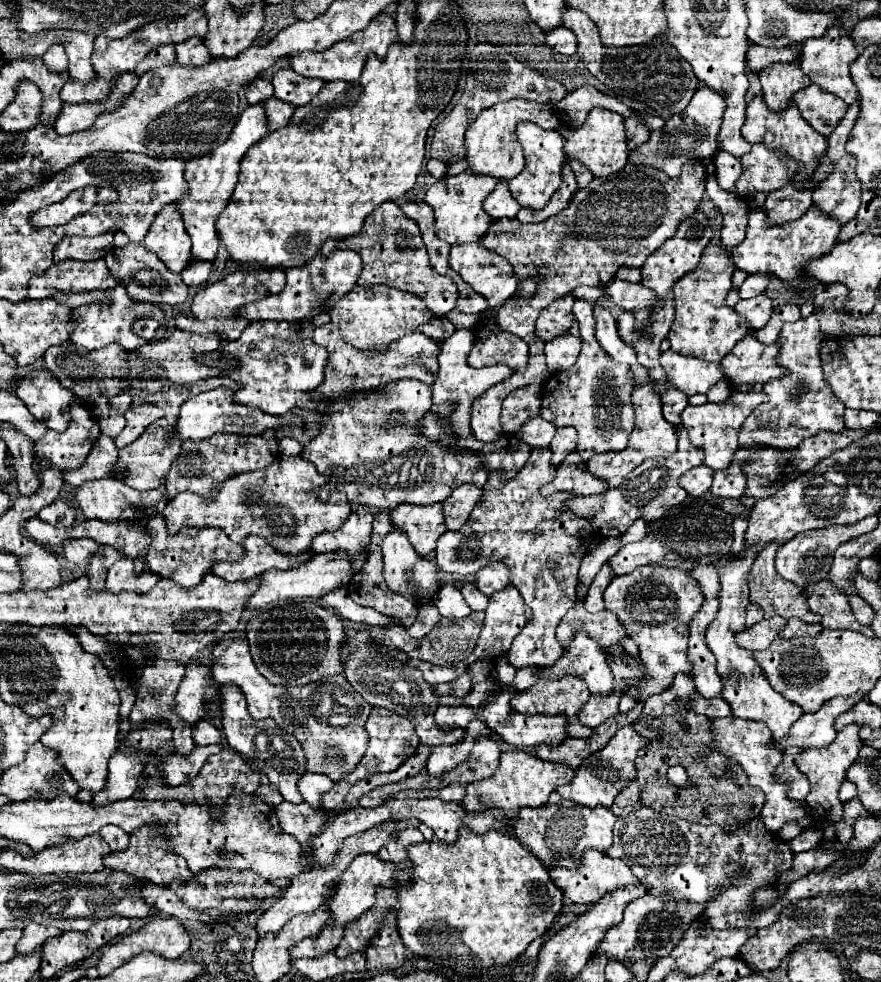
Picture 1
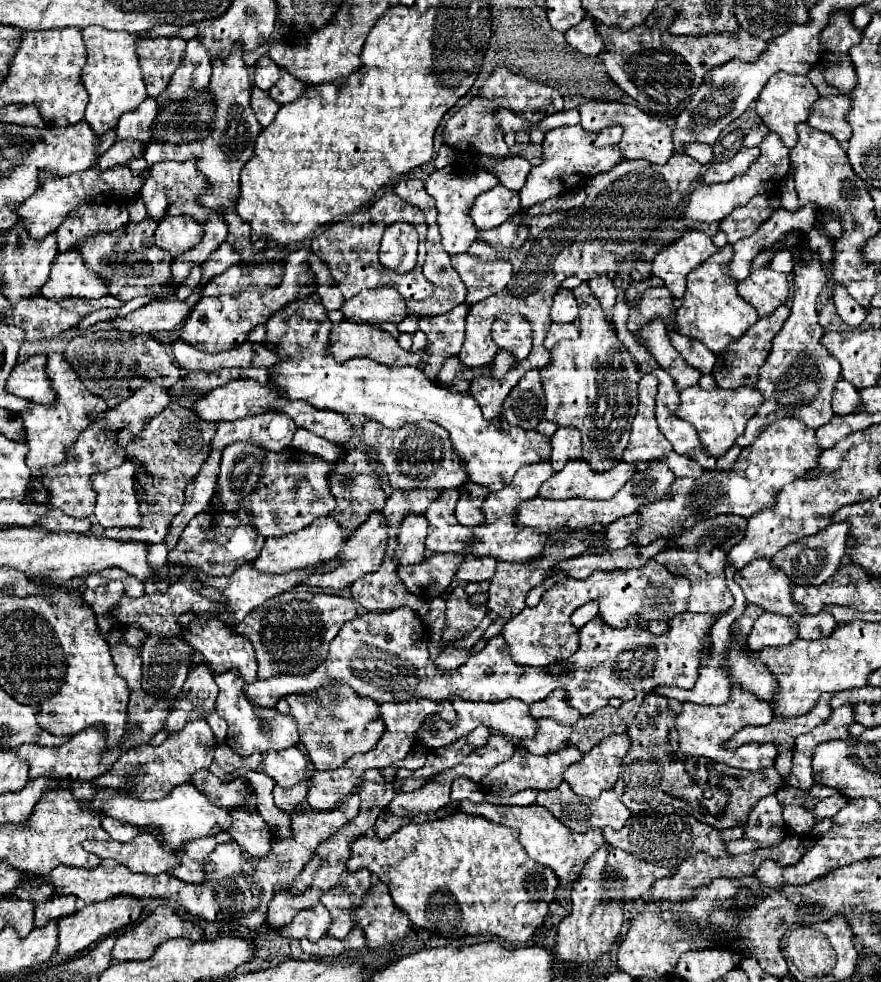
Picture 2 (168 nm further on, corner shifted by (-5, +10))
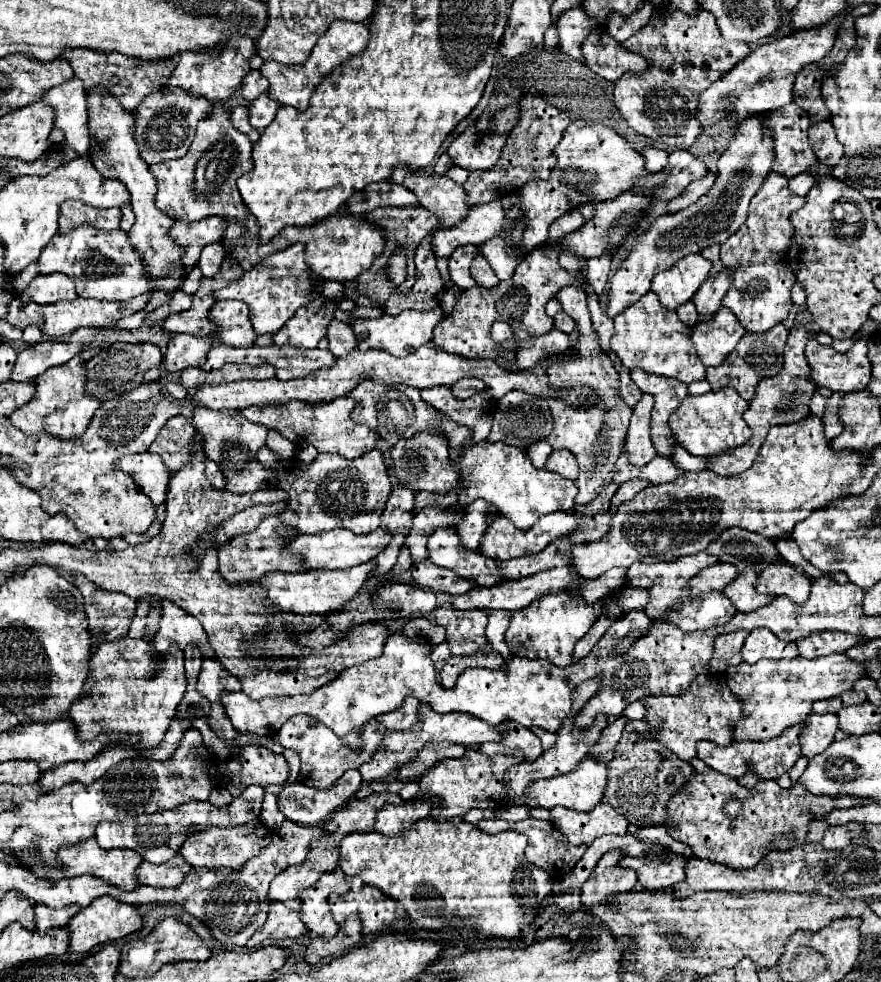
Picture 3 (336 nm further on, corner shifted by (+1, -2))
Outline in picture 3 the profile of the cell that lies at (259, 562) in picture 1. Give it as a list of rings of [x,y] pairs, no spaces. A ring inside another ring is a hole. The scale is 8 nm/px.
[[[333,529],[333,531],[315,533],[315,535],[297,535],[297,539],[287,547],[287,553],[301,555],[309,571],[311,569],[345,569],[345,567],[355,567],[355,565],[371,561],[391,543],[391,539],[393,535],[387,529],[377,529],[369,535],[355,535],[345,529]]]

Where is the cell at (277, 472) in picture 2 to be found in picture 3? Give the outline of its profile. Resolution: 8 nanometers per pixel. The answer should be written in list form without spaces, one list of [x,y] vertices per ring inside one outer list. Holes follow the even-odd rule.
[[[193,407],[193,427],[199,431],[205,439],[205,453],[211,461],[217,463],[217,467],[225,473],[227,479],[227,489],[231,493],[247,493],[255,489],[269,489],[271,483],[275,485],[273,473],[265,469],[259,461],[255,461],[257,451],[265,445],[265,435],[267,429],[263,425],[251,423],[243,417],[239,411],[213,411],[209,407]]]

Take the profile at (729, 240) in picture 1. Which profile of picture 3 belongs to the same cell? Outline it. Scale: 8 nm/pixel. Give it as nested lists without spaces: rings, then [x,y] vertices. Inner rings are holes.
[[[771,171],[749,205],[747,221],[737,233],[733,233],[733,237],[720,245],[723,267],[731,271],[733,279],[723,299],[723,307],[731,309],[749,333],[763,333],[771,329],[773,325],[785,321],[791,311],[791,287],[795,283],[795,275],[787,261],[787,251],[793,237],[789,215],[803,205],[805,197],[789,191],[789,179]]]

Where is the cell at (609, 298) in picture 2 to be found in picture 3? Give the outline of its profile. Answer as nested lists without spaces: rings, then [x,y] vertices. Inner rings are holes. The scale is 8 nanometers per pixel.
[[[603,253],[601,257],[593,257],[587,261],[587,279],[599,297],[607,285],[609,267],[611,267],[611,253]]]

